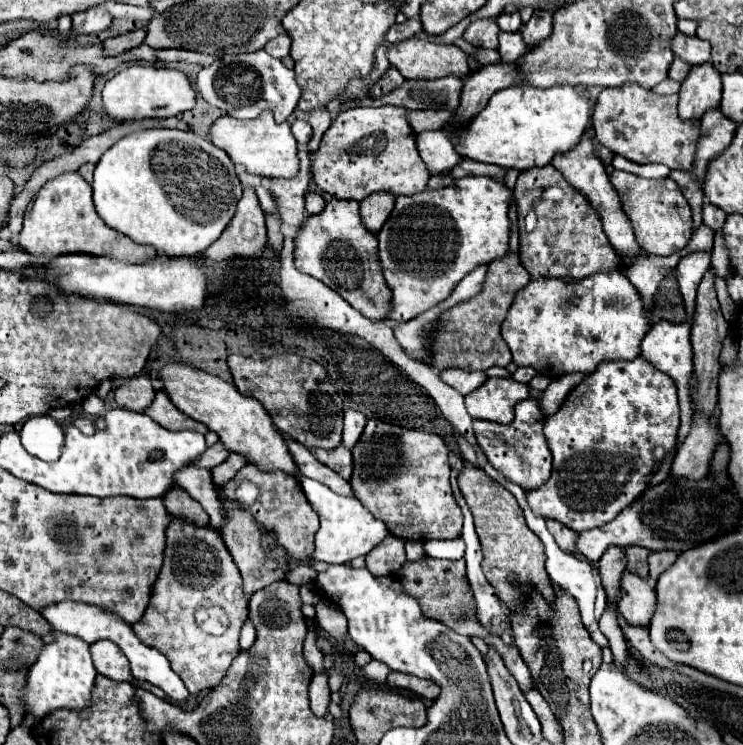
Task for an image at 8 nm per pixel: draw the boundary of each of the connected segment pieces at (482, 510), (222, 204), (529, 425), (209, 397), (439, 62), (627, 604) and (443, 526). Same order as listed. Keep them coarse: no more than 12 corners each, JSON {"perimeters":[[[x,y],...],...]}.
{"perimeters":[[[464,463],[482,569],[508,613],[556,593],[512,493]],[[146,129],[94,169],[112,229],[204,253],[242,197],[206,137]],[[520,401],[510,425],[476,419],[484,455],[506,479],[536,489],[552,471],[544,415]],[[184,363],[160,371],[172,403],[266,473],[298,467],[256,399]],[[412,37],[388,47],[406,79],[466,77],[460,47]],[[626,571],[620,581],[618,613],[646,627],[656,593],[648,581]],[[376,427],[356,499],[400,539],[454,539],[462,511],[434,433]]]}

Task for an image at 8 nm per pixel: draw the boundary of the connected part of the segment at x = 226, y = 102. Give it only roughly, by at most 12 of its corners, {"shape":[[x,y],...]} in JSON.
{"shape":[[264,49],[216,59],[196,91],[236,119],[294,113],[294,71]]}

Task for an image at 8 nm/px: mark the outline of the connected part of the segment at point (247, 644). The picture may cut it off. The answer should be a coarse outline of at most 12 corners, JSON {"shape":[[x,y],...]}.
{"shape":[[250,621],[242,627],[242,651],[250,649],[256,641],[256,629]]}

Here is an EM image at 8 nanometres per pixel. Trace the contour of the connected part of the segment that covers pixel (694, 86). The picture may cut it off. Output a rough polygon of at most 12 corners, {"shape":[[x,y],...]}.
{"shape":[[692,65],[682,81],[678,113],[700,119],[720,105],[714,65]]}

